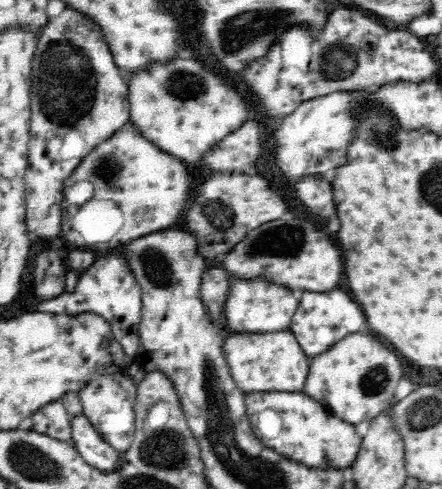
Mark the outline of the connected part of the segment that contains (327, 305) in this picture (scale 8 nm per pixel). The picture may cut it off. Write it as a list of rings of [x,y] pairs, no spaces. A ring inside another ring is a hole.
[[[332,290],[326,294],[314,294],[308,292],[298,308],[298,314],[294,316],[294,322],[290,326],[290,330],[296,334],[300,346],[304,348],[304,352],[308,356],[314,354],[322,354],[326,350],[332,348],[332,342],[336,344],[338,340],[342,340],[346,334],[354,334],[354,332],[364,332],[370,334],[372,330],[368,330],[368,322],[366,316],[360,308],[358,302],[354,302],[346,292],[342,290]]]

